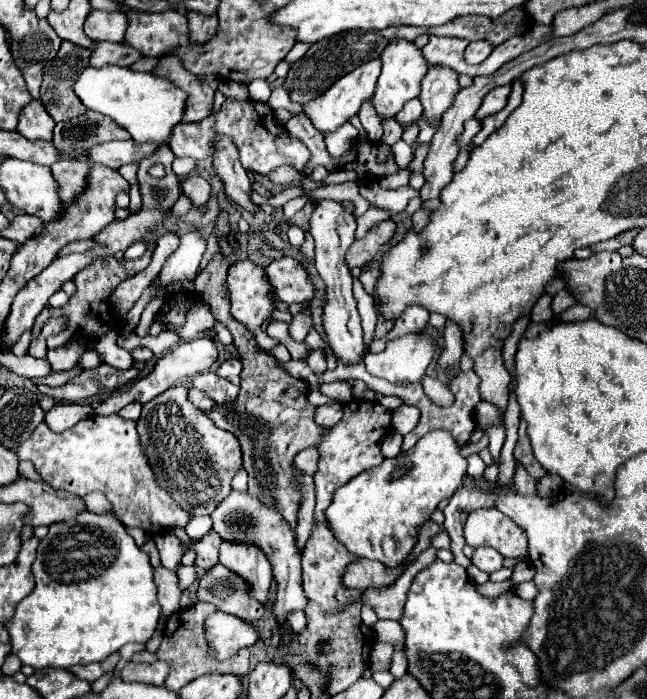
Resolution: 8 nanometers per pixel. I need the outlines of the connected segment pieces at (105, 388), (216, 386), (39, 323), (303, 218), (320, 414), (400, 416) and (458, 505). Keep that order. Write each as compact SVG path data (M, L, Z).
M103 364L93 370L85 370L81 376L67 382L65 386L49 388L49 386L39 384L37 388L43 394L55 398L57 402L79 402L83 398L89 398L89 396L95 396L101 392L115 392L115 390L123 388L125 384L129 384L131 380L135 380L137 376L139 376L137 368L117 370L109 364Z
M203 372L199 376L193 378L193 386L203 390L211 400L215 402L227 402L227 400L235 400L239 386L231 384L229 380L219 378L215 372Z
M49 306L43 308L43 312L37 316L37 320L35 320L35 324L33 324L33 334L39 334L41 328L43 328L43 324L45 324L51 316L59 316L59 312L57 312L57 310L51 310Z
M307 202L291 220L287 220L289 224L297 224L297 226L301 226L303 230L307 230L309 228L309 216L311 216L311 212L313 212L313 204L311 202Z
M325 404L317 408L317 424L330 428L333 427L343 416L341 404Z
M401 406L397 410L393 410L393 428L399 434L409 434L419 422L419 410L415 410L413 406Z
M459 488L453 498L449 500L447 508L443 510L445 514L445 530L451 536L451 552L455 556L455 562L461 564L463 568L467 568L471 564L469 558L463 556L463 546L465 546L465 538L463 538L463 524L467 520L467 514L471 510L477 508L491 508L491 496L483 496L481 492L471 492L465 488Z

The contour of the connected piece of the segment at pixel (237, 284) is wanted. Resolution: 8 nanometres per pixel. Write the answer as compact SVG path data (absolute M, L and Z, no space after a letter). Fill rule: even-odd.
M237 260L235 264L231 264L229 274L227 274L227 288L229 288L229 296L231 296L231 314L247 324L247 328L251 328L251 332L255 332L255 338L261 348L265 350L273 350L277 345L281 344L278 340L268 337L267 333L261 330L261 325L273 312L275 308L275 290L267 278L267 270L265 266L253 264L249 260Z

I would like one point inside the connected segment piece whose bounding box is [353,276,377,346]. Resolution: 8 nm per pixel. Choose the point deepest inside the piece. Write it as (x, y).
(365, 305)

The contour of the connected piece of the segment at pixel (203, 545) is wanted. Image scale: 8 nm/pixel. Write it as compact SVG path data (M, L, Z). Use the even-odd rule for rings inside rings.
M211 530L207 532L203 538L199 540L185 540L187 548L193 550L197 554L195 558L195 566L201 568L201 570L207 570L211 566L217 564L217 558L219 558L219 544L221 544L221 538Z

